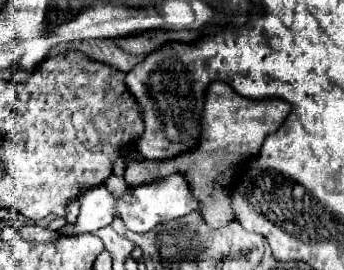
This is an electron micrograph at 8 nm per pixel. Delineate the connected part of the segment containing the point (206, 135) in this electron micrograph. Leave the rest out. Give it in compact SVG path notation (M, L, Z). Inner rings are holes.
M211 82L207 90L207 104L203 110L203 142L199 148L191 154L183 154L175 160L167 162L141 162L131 160L125 164L125 182L129 186L137 186L141 182L149 182L153 178L163 178L167 174L173 174L175 170L183 170L195 188L195 196L203 202L203 208L199 210L209 226L225 226L227 222L235 220L231 214L229 202L227 202L227 186L233 184L237 176L237 166L243 164L249 156L253 156L259 146L263 144L263 138L267 134L273 134L279 124L287 118L291 106L283 100L253 100L237 94L229 84L225 82Z

